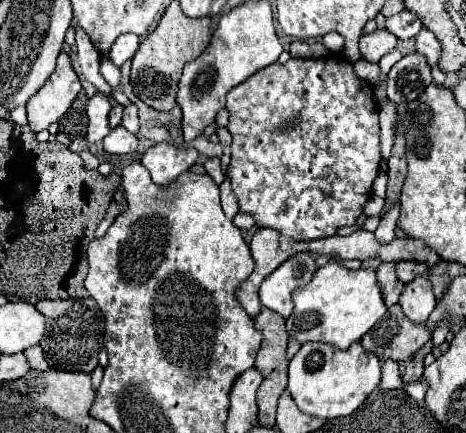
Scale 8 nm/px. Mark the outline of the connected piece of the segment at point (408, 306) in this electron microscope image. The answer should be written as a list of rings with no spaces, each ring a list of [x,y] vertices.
[[[416,277],[416,281],[406,283],[398,303],[402,305],[404,315],[412,321],[426,321],[432,309],[436,307],[436,299],[428,277]]]

